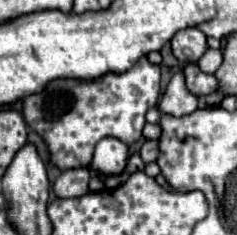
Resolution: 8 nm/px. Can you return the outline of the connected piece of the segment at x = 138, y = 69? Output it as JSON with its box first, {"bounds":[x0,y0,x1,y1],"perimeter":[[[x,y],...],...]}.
{"bounds":[22,57,160,171],"perimeter":[[[142,57],[122,75],[108,73],[92,81],[54,79],[44,87],[44,91],[22,99],[22,113],[26,125],[46,143],[50,163],[64,171],[72,167],[88,167],[96,143],[104,137],[116,137],[128,145],[138,141],[146,125],[144,115],[150,107],[158,105],[158,97],[160,67]]]}

